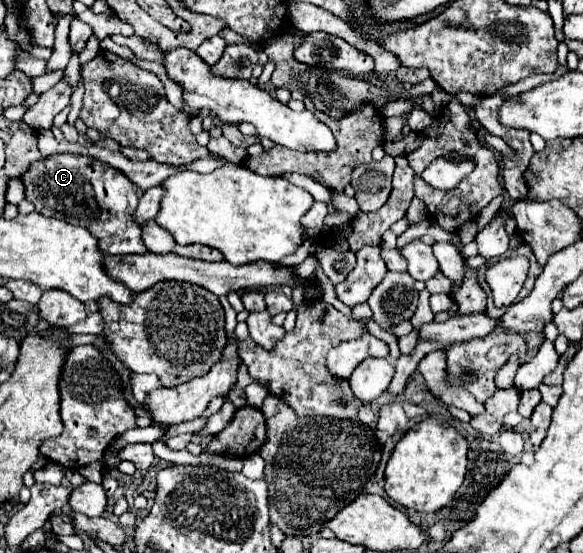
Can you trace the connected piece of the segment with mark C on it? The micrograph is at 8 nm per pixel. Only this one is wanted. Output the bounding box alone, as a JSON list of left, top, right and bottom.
[22,155,148,255]

